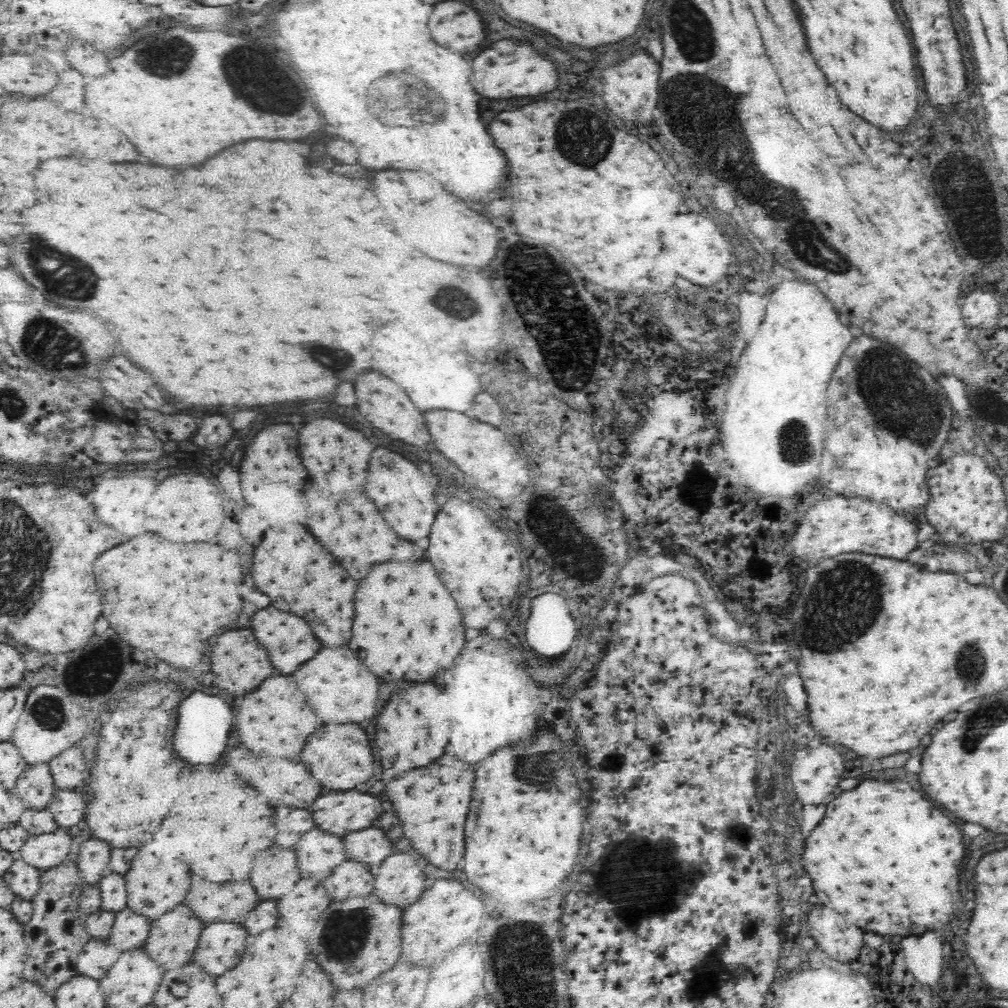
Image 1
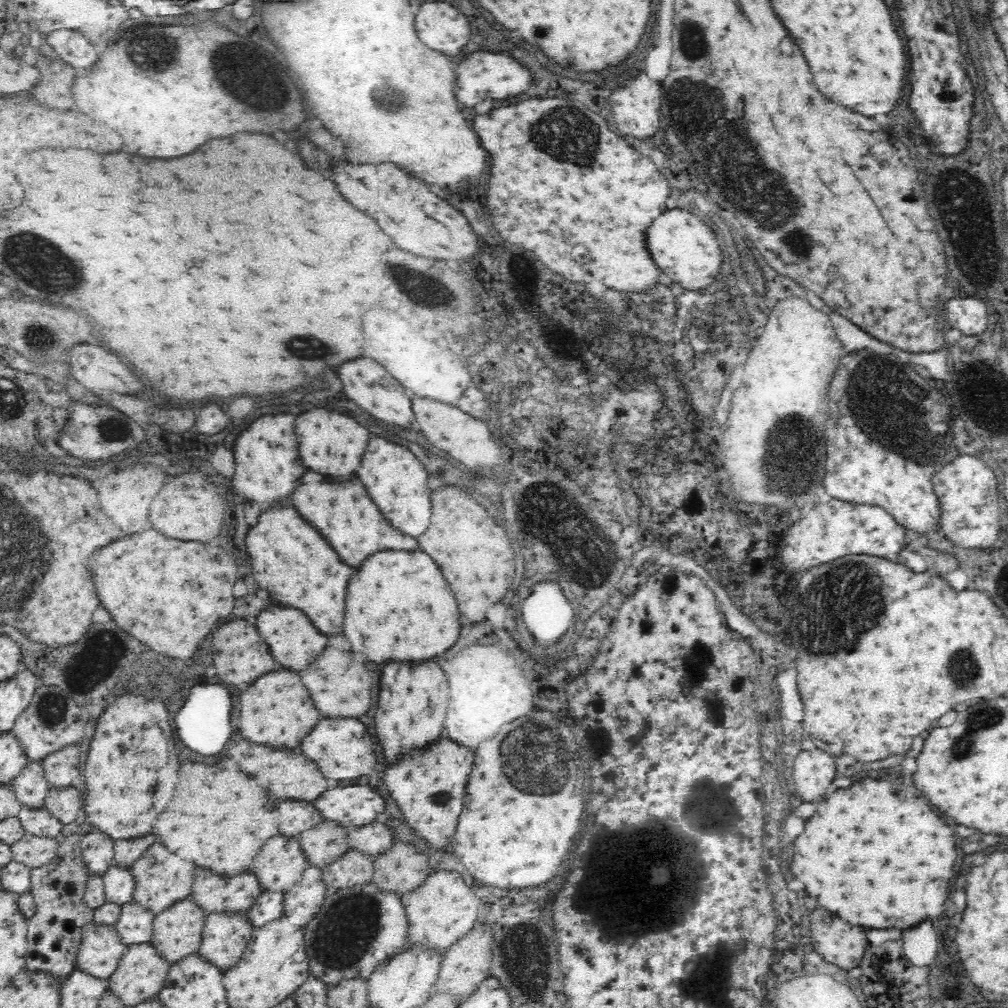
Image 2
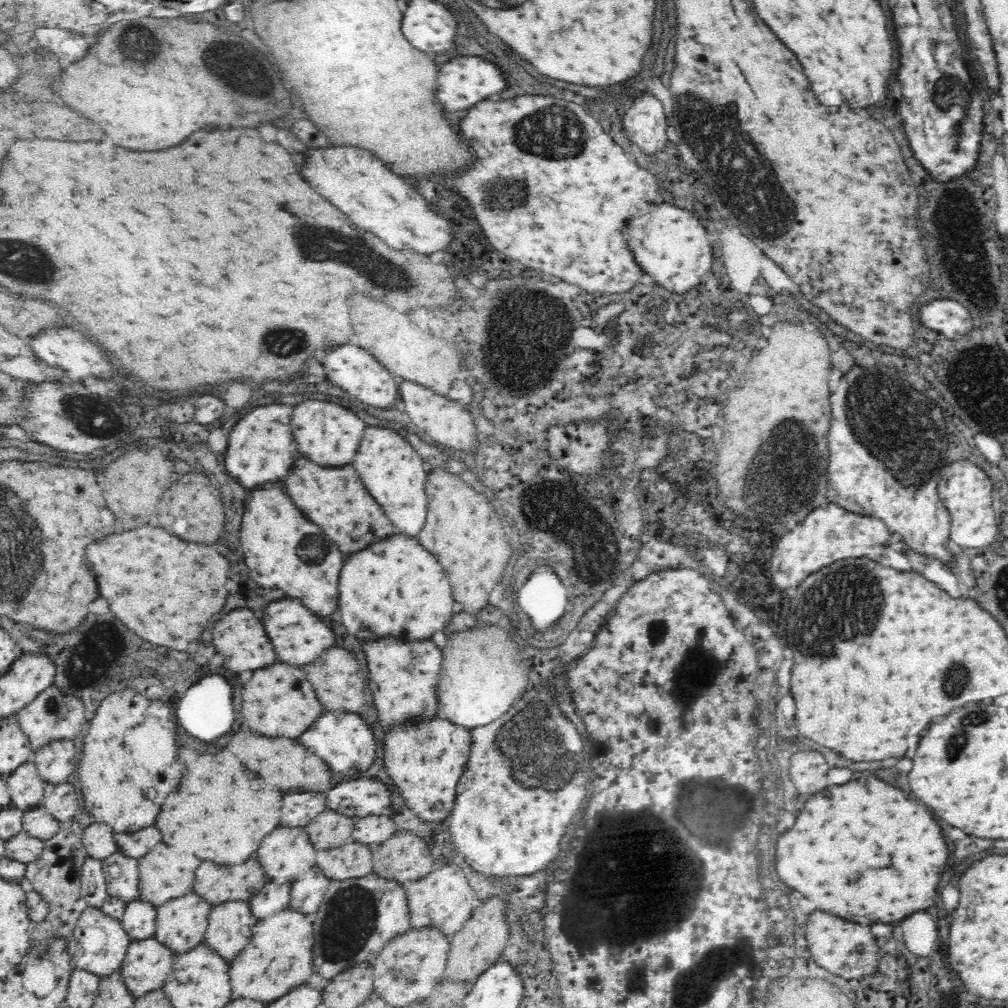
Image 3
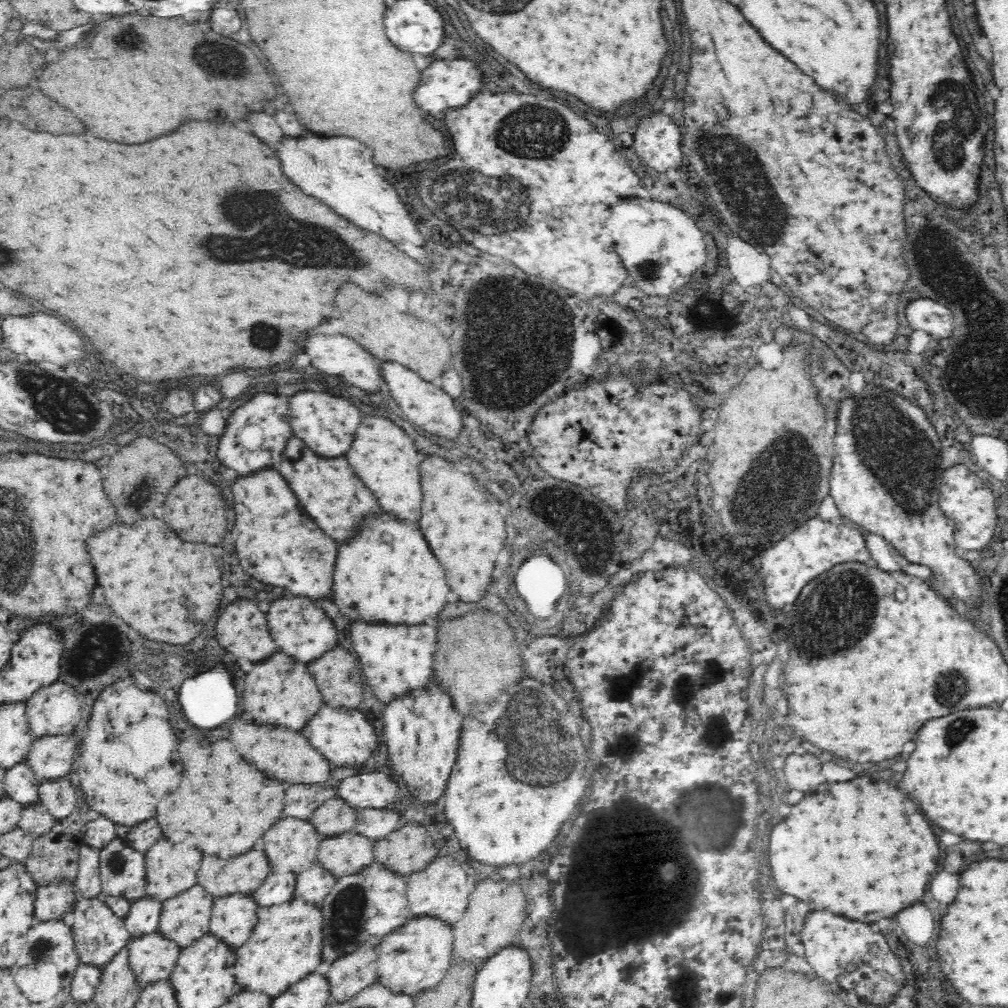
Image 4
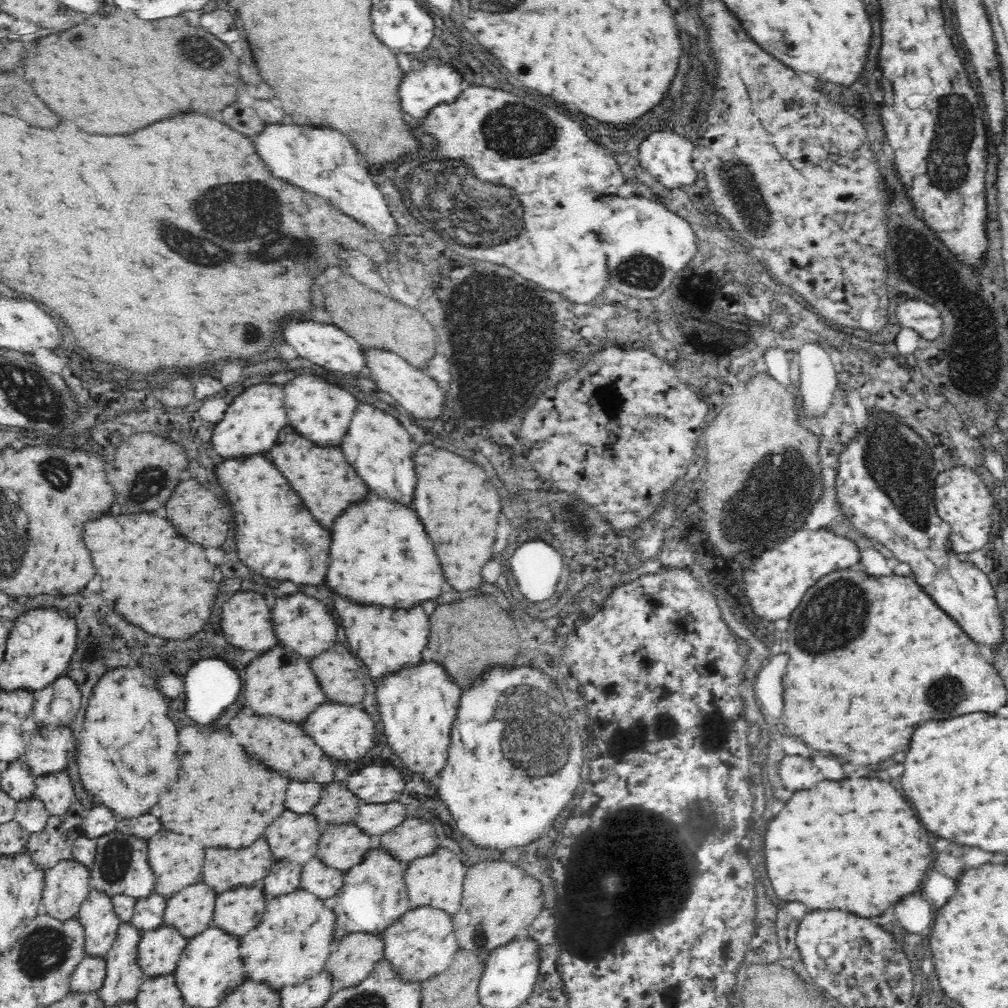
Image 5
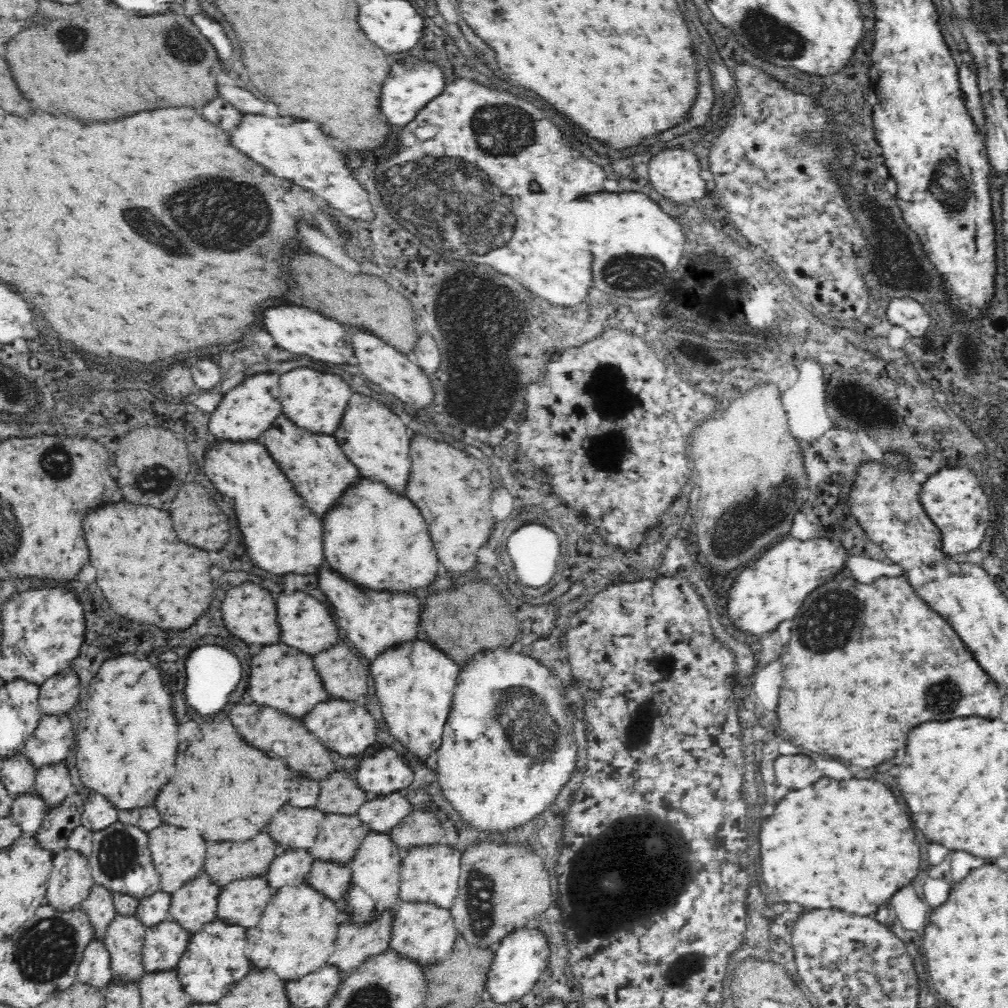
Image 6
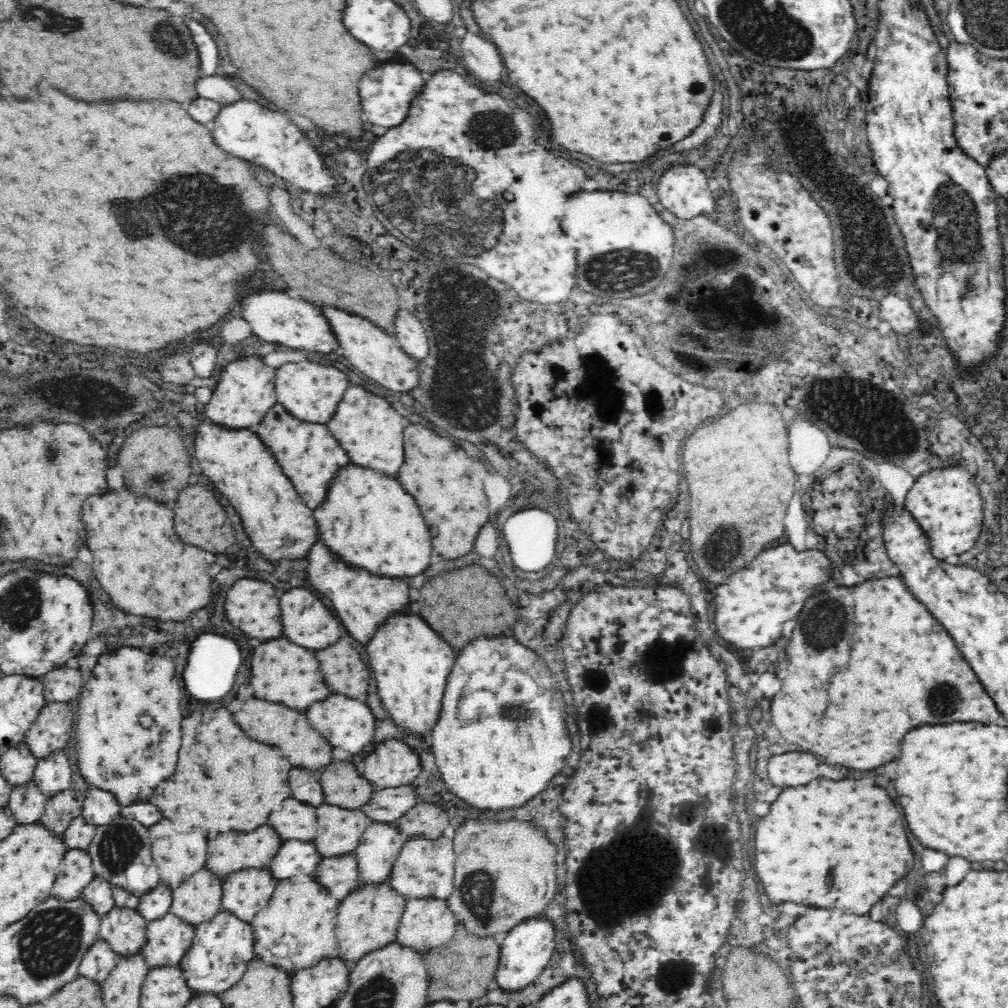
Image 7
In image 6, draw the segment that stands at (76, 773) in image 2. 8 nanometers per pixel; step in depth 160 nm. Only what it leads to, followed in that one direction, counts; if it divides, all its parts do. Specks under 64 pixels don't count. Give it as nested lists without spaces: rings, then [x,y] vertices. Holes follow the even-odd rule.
[[[43,716],[35,732],[19,750],[37,768],[58,764],[74,747],[74,732],[68,716]]]

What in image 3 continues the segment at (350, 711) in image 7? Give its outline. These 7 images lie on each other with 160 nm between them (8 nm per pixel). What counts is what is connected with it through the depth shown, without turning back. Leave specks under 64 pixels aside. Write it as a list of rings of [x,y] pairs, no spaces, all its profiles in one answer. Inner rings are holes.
[[[326,712],[298,740],[306,748],[310,748],[320,760],[324,760],[328,768],[332,770],[332,774],[356,774],[356,772],[366,771],[372,766],[376,752],[378,752],[370,726],[356,714]]]

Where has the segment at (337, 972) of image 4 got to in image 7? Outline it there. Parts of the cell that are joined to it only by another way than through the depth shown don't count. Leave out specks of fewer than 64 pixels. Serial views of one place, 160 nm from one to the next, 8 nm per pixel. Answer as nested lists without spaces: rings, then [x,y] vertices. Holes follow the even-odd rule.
[[[388,882],[374,886],[374,890],[370,890],[370,886],[360,887],[356,894],[348,896],[348,900],[344,900],[338,910],[338,958],[353,965],[366,954],[394,943],[406,901]]]

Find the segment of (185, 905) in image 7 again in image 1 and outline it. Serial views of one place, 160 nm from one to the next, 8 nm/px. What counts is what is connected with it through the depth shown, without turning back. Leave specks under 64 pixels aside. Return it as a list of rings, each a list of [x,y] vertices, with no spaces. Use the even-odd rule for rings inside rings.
[[[178,906],[172,912],[167,912],[157,919],[150,921],[150,930],[145,945],[142,947],[152,960],[159,964],[164,971],[180,968],[193,960],[196,947],[198,946],[199,936],[204,927],[204,923],[188,906]]]

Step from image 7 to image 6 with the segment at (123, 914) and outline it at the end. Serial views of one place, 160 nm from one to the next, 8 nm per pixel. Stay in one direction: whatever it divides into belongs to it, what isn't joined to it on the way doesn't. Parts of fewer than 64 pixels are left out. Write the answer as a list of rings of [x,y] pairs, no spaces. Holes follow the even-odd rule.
[[[117,914],[102,941],[110,955],[111,982],[138,982],[146,973],[142,964],[143,924],[133,916]]]

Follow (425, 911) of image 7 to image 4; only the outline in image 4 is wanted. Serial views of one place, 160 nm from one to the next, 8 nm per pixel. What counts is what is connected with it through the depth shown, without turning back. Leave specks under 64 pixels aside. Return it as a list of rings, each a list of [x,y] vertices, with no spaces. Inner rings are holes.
[[[416,916],[394,931],[376,947],[377,981],[390,992],[406,996],[416,996],[422,990],[438,986],[452,965],[454,936],[451,926],[431,916]]]

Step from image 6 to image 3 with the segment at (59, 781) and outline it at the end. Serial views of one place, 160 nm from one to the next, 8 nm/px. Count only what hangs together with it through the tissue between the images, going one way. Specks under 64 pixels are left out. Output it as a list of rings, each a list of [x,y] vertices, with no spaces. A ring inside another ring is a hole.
[[[47,783],[44,788],[43,807],[59,822],[68,822],[76,816],[80,804],[76,790],[68,783],[53,785]]]

